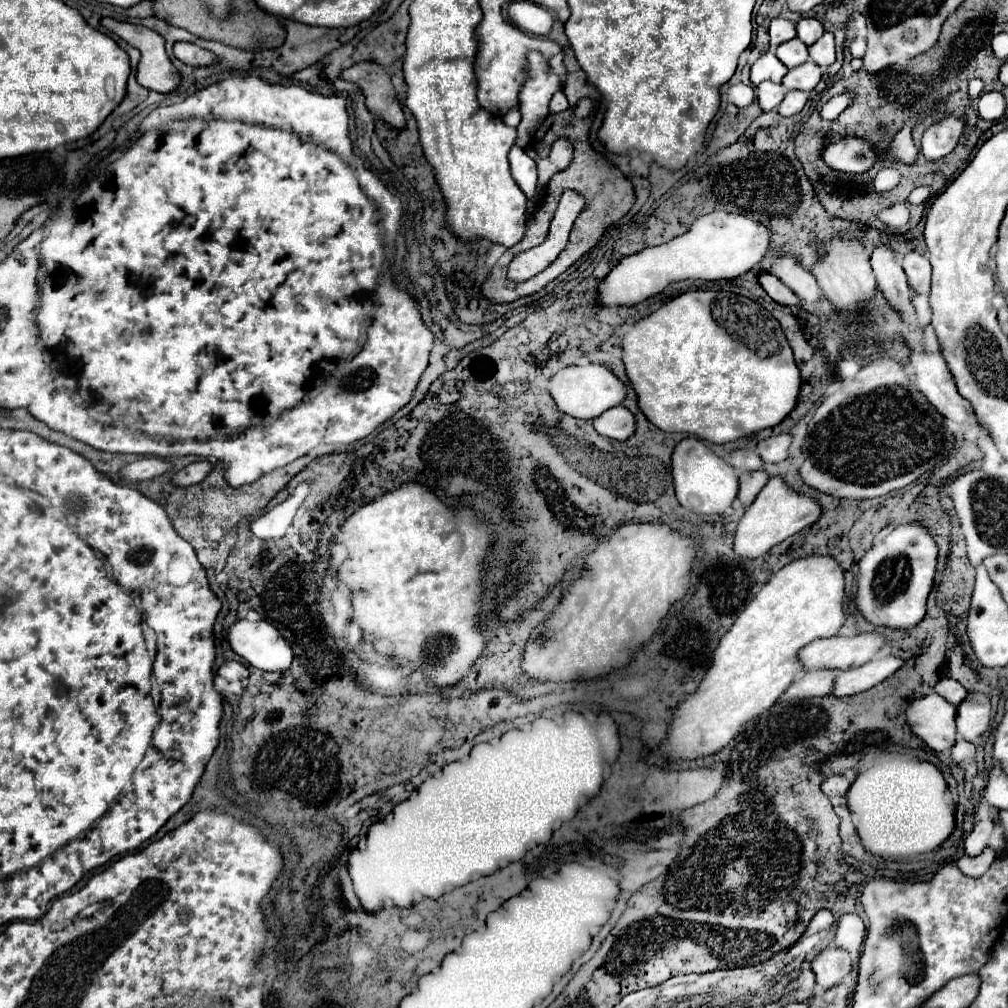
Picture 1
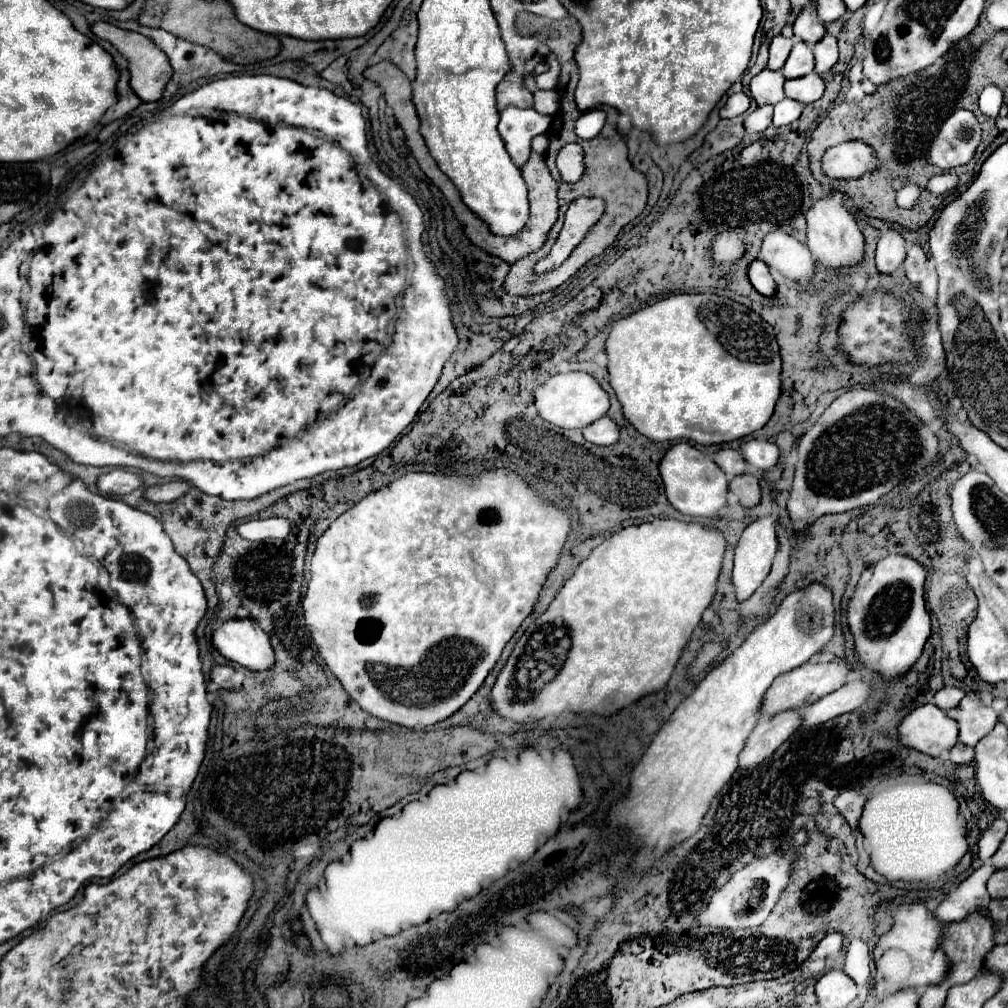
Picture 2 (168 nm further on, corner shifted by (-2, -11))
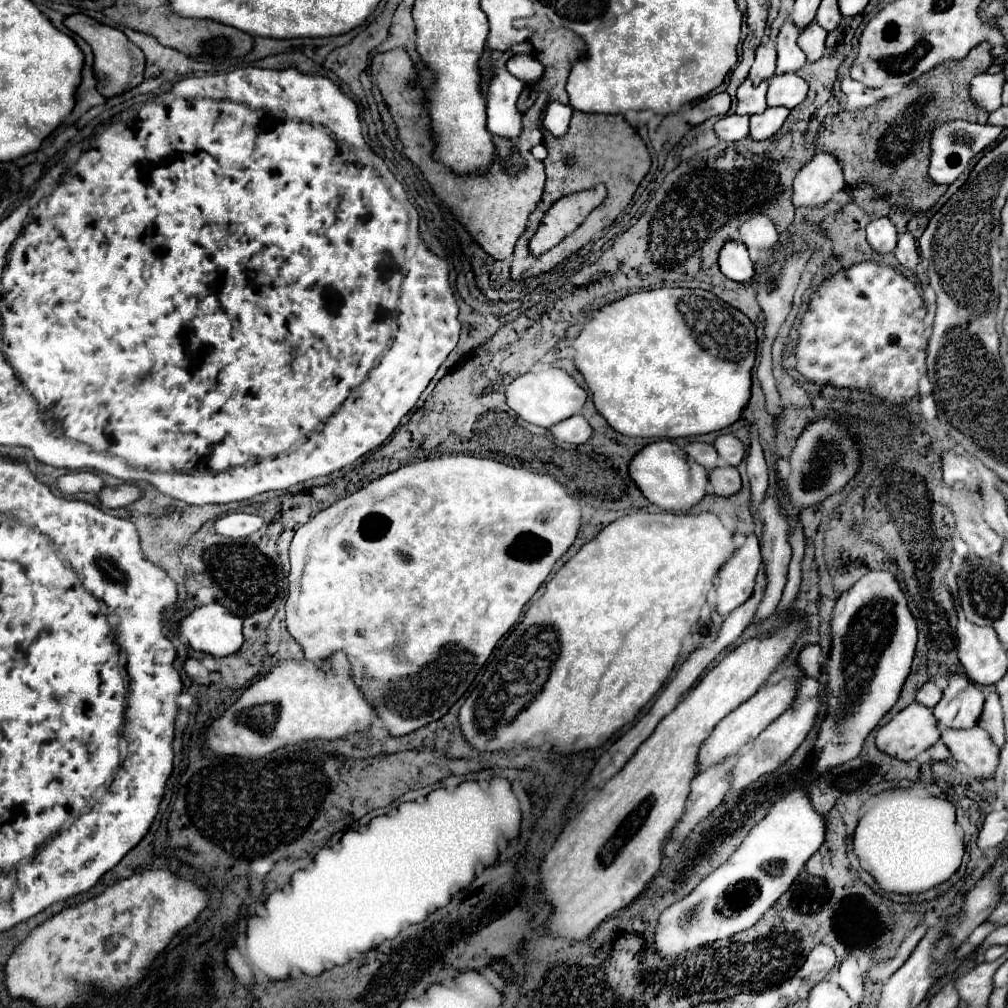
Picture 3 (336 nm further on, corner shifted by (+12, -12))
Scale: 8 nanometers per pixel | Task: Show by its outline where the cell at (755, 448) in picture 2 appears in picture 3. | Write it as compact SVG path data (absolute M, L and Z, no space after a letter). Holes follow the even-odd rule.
M731 433L729 435L719 435L713 441L713 447L717 449L721 461L727 463L727 465L733 465L733 467L737 467L743 461L743 457L745 457L743 443L735 435L731 435Z

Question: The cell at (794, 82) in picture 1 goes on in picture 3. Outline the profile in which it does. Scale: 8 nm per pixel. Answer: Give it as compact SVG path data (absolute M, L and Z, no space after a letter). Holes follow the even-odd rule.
M783 73L769 79L767 91L767 107L787 107L793 109L807 97L809 85L795 73Z

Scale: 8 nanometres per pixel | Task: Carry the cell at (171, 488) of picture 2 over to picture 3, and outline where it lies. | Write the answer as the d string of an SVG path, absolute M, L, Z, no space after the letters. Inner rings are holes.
M123 483L123 485L115 485L115 487L103 487L101 493L97 493L97 497L103 507L109 507L109 509L127 507L133 501L137 501L137 497L141 497L141 489L135 485Z

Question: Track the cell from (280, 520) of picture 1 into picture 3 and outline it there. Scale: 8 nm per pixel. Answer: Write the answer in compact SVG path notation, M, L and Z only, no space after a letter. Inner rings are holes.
M229 513L223 515L215 521L215 533L223 537L245 537L261 529L263 519L259 515L249 515L249 513Z

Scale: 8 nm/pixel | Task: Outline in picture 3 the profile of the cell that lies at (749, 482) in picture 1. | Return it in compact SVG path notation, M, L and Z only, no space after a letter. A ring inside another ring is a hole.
M717 467L709 471L709 483L715 495L723 495L723 497L729 497L741 489L741 477L737 467Z

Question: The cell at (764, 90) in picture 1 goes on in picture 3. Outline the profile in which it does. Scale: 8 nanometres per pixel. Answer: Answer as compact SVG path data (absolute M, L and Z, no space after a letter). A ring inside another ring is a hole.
M723 115L715 123L715 135L723 141L741 141L749 135L749 117L745 115Z

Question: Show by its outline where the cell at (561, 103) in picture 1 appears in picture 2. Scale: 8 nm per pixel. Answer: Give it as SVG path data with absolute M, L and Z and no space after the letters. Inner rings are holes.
M515 106L503 108L499 134L505 140L507 152L519 170L523 170L523 166L527 164L527 158L531 154L531 140L537 134L545 134L551 126L551 120L551 116L543 116L535 110L521 110Z

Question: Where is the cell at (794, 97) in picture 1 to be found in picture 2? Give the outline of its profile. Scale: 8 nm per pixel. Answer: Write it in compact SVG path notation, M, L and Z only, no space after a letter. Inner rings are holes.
M785 98L781 100L779 104L775 104L775 114L773 114L773 126L787 126L791 122L795 122L801 112L803 112L805 104L799 104L791 98Z

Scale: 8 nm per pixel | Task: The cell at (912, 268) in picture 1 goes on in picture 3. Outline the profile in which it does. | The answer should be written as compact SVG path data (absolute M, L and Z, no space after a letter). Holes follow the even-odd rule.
M901 233L899 235L899 243L897 243L897 251L895 251L897 261L905 267L905 269L915 269L915 265L919 263L919 251L917 251L917 243L913 239L913 235Z

